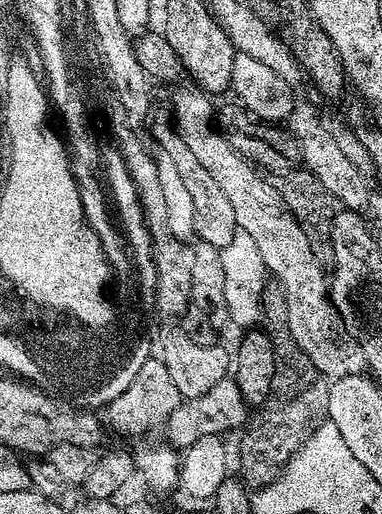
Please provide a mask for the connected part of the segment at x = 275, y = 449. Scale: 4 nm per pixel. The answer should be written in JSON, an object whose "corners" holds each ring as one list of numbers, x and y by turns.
{"corners":[[267,312,261,322,273,344,275,367,273,384,269,384,269,396,250,417,244,429,246,432,239,442,239,464,242,468,239,474,251,490,268,486,278,478,305,440,328,419,329,412,328,379,324,378,313,360,309,360,309,356,295,343,287,327,286,317,282,313]]}

